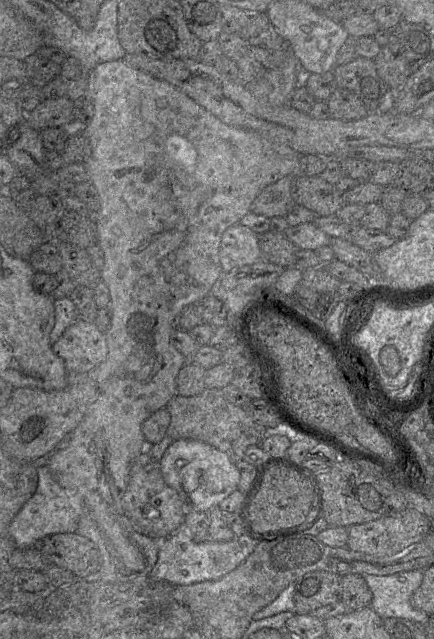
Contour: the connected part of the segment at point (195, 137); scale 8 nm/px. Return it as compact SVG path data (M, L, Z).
M122 59L98 64L87 73L88 100L92 101L93 115L86 125L82 135L85 139L84 166L87 179L95 187L99 210L96 220L97 244L100 246L104 264L100 271L100 280L109 289L112 313L109 329L105 332L108 345L106 359L95 369L89 372L89 378L98 387L97 399L88 408L81 422L71 433L71 438L66 447L58 447L49 459L48 468L55 480L73 497L80 502L80 516L77 533L91 540L98 547L101 554L101 567L94 575L84 580L100 581L105 583L144 582L158 560L159 544L155 539L142 535L122 508L122 497L128 487L130 471L136 459L146 450L147 441L142 431L144 421L154 412L165 408L168 402L176 395L177 377L180 370L186 365L184 357L171 343L170 336L175 328L175 321L179 314L188 306L194 305L205 298L213 285L222 275L219 259L221 237L224 231L240 222L250 212L250 207L256 196L268 185L285 176L297 176L298 164L301 154L291 146L284 143L274 143L266 140L252 130L231 126L197 104L193 99L183 93L174 85L159 80L143 71L127 65Z

